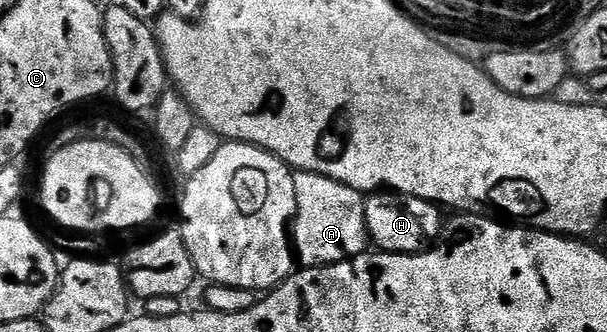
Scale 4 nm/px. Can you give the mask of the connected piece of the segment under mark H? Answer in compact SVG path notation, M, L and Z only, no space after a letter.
M374 192L365 198L365 223L369 241L386 254L419 254L430 249L443 229L442 211L436 202L428 202L413 194Z

